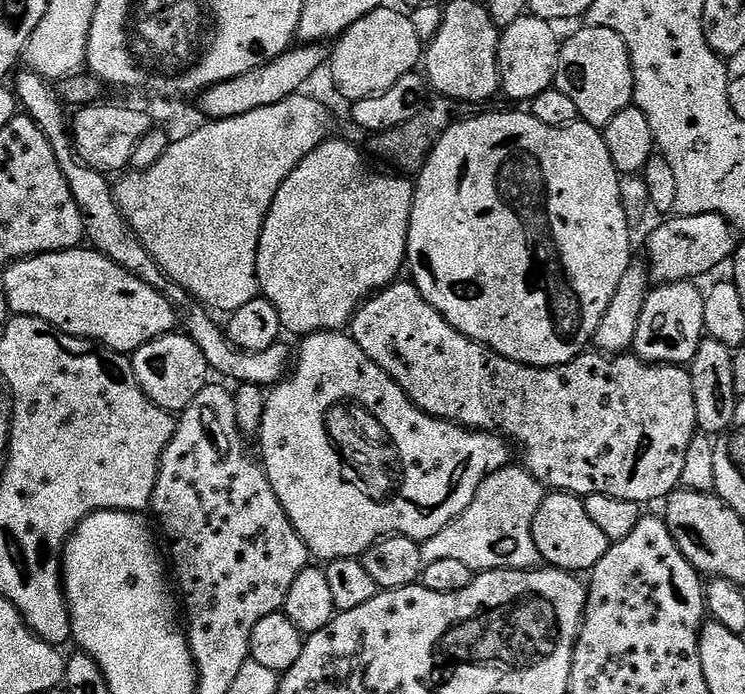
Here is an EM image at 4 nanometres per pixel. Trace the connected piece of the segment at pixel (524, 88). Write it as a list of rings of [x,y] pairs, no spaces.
[[[525,14],[499,33],[496,50],[498,84],[510,99],[531,102],[535,96],[542,94],[542,90],[553,87],[558,39],[552,33],[552,28],[549,21]]]

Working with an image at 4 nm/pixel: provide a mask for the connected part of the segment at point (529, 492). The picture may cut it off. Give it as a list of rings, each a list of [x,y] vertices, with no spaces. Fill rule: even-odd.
[[[509,466],[491,472],[480,483],[480,489],[474,494],[474,502],[456,520],[451,520],[441,530],[448,536],[448,562],[461,564],[464,568],[473,568],[473,573],[494,572],[499,568],[535,569],[541,563],[538,546],[534,546],[532,537],[532,515],[542,506],[546,495],[545,485],[529,474],[524,466]]]

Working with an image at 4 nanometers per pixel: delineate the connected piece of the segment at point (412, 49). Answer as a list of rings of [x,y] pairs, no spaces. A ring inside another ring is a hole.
[[[391,6],[376,8],[366,14],[354,26],[350,26],[335,41],[336,49],[330,52],[332,80],[336,88],[348,99],[348,102],[364,100],[368,96],[377,96],[394,82],[409,75],[412,68],[421,63],[422,41],[414,30],[411,19]]]

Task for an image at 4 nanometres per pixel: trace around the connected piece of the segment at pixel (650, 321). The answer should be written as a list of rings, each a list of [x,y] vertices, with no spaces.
[[[692,282],[683,284],[662,284],[653,287],[642,306],[642,314],[638,318],[638,328],[634,330],[634,342],[631,351],[645,364],[675,364],[677,366],[691,365],[696,352],[705,339],[704,330],[704,297],[703,291],[696,289]]]

